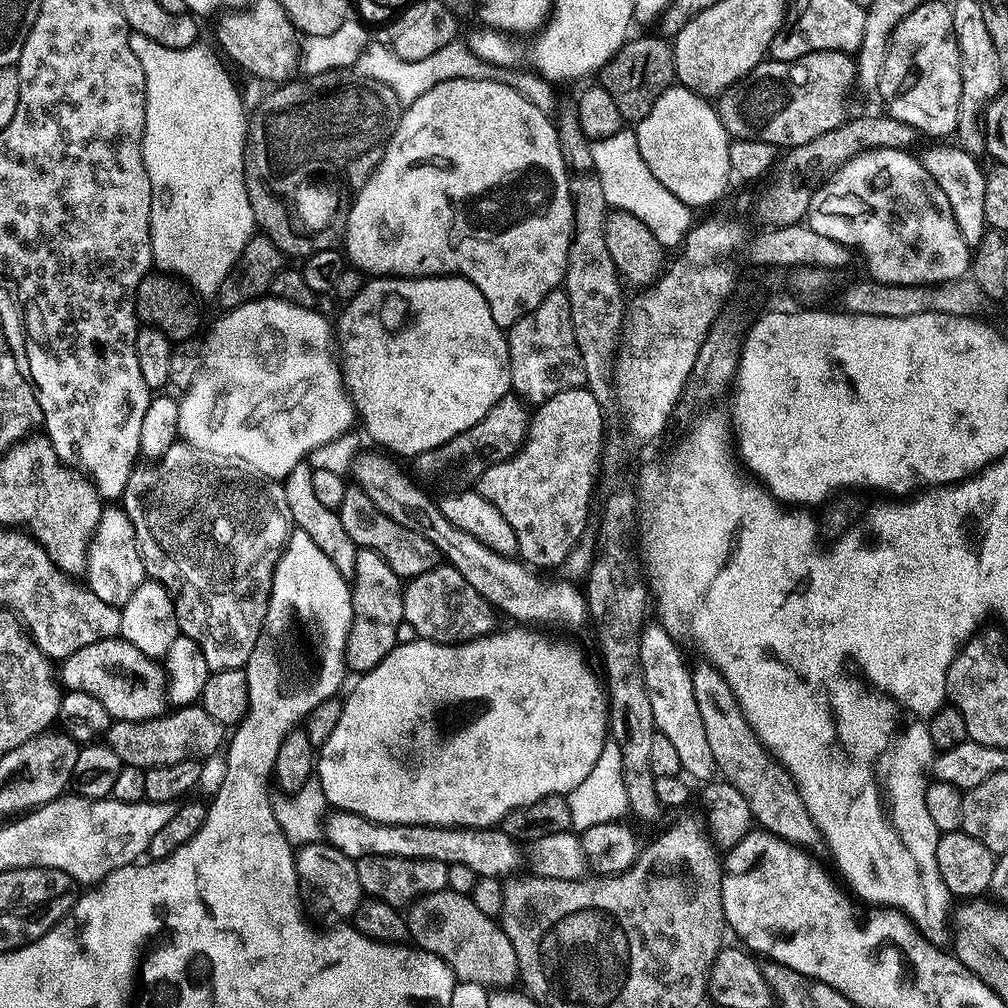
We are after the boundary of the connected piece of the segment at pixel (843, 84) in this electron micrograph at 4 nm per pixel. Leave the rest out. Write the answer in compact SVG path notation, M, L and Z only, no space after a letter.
M811 52L810 54L806 54L802 60L791 60L790 62L765 58L761 60L758 66L754 66L754 70L750 70L750 74L746 74L738 83L732 84L724 93L720 94L718 98L720 121L724 129L727 130L729 137L738 140L757 140L758 142L766 142L767 144L777 146L783 146L783 144L795 146L797 144L805 144L806 142L814 142L814 138L822 138L822 134L826 134L842 126L850 119L848 99L852 96L852 87L857 86L857 84L858 75L856 72L856 61L846 52Z

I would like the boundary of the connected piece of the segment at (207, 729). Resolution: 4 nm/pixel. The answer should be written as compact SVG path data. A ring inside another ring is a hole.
M180 706L149 720L113 720L110 740L121 765L147 770L154 766L170 766L183 760L207 761L207 756L221 751L226 740L226 728L214 722L214 718L210 718L204 708Z

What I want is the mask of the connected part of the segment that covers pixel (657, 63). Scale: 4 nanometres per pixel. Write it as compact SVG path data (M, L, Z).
M663 35L640 36L624 41L610 62L598 73L598 84L614 98L614 103L626 122L635 122L650 114L650 106L658 102L663 92L677 83L672 44Z

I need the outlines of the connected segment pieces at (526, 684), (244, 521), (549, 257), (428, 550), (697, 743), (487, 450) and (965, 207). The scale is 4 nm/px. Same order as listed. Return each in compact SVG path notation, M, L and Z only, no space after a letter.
M508 626L503 630L479 636L464 644L439 644L433 640L405 639L378 662L369 672L363 673L352 688L352 693L342 700L342 716L330 733L330 738L319 745L314 760L314 776L320 781L322 793L333 809L353 812L373 820L375 824L421 824L438 828L490 828L499 825L506 814L516 808L530 806L543 796L563 796L573 792L586 774L594 770L602 746L610 738L608 731L608 698L602 680L588 669L583 658L564 644L551 644L543 640L531 627Z
M177 439L176 443L171 444L165 452L161 453L155 462L137 463L126 482L122 507L134 528L145 577L149 580L156 580L172 596L179 635L190 638L200 647L202 658L206 660L206 666L212 672L243 668L254 650L254 642L258 642L258 634L262 630L266 606L272 593L272 574L288 542L288 534L294 527L290 506L286 506L286 490L283 483L279 480L270 480L267 476L257 476L255 472L235 462L225 462L221 456L215 456L198 446L187 444L185 440Z
M458 78L458 79L457 79L457 80L452 80L452 81L442 81L442 83L441 83L441 84L438 84L438 85L434 85L434 86L433 86L433 88L432 88L432 89L430 89L430 90L428 90L428 91L427 91L427 92L425 92L425 93L424 93L424 94L422 94L422 96L421 96L421 97L419 97L419 98L418 98L418 99L417 99L417 100L416 100L416 101L414 101L414 102L413 102L413 103L412 103L412 104L409 104L409 105L407 105L407 107L405 107L405 108L404 108L404 109L403 109L403 111L401 111L401 113L400 113L400 121L399 121L399 122L398 122L398 126L397 126L397 127L396 127L396 132L395 132L395 134L394 134L394 135L392 135L392 141L390 141L390 142L389 142L389 143L388 143L388 146L387 146L387 148L386 148L386 150L385 150L385 151L384 151L384 157L383 157L383 158L382 158L382 162L381 162L381 163L380 163L380 165L378 165L378 166L377 166L377 167L376 167L376 171L375 171L375 172L373 172L373 174L372 174L372 177L370 177L370 179L369 179L369 180L367 180L367 182L365 182L365 183L364 183L364 186L363 186L363 188L362 188L362 190L361 190L361 191L360 191L360 192L357 192L357 193L356 193L356 195L355 195L355 197L354 197L354 199L353 199L353 202L352 202L352 209L350 209L350 210L349 210L349 211L348 211L348 222L347 222L347 228L346 228L346 230L345 230L345 231L344 231L344 239L343 239L343 241L342 241L342 244L343 244L343 247L344 247L344 248L345 248L345 249L346 249L346 256L347 256L347 259L348 259L348 260L349 260L349 261L351 261L351 263L352 263L352 264L353 264L353 265L355 265L355 267L356 267L356 268L358 268L358 269L360 269L360 271L362 271L362 273L364 273L364 274L367 274L367 275L368 275L368 276L369 276L369 277L372 277L372 278L415 278L415 277L417 277L417 276L464 276L464 277L466 277L466 278L467 278L467 279L468 279L468 281L469 281L469 282L470 282L470 283L471 283L471 284L473 284L473 285L474 285L474 286L478 286L478 290L482 290L482 294L483 294L483 295L484 295L484 297L485 297L485 298L486 298L486 302L487 302L487 303L488 303L488 305L489 305L489 306L490 306L490 314L494 314L494 322L498 322L498 326L499 326L499 327L500 327L500 328L503 328L503 329L505 329L505 330L507 330L507 329L509 329L509 328L512 328L512 327L513 327L513 326L514 326L514 322L518 322L518 321L519 321L519 320L521 320L521 319L522 319L522 317L523 317L523 316L525 316L525 315L526 315L526 314L530 314L530 313L531 313L531 312L533 312L533 310L535 310L535 309L536 309L536 307L537 307L537 306L538 306L538 302L542 302L542 298L546 298L546 294L550 294L550 293L551 293L551 292L555 292L555 291L557 291L557 289L559 289L559 288L560 288L560 287L561 287L561 285L563 285L563 282L564 282L564 275L565 275L565 274L566 274L566 270L567 270L567 269L568 269L568 255L569 255L569 254L570 254L570 246L571 246L571 245L572 245L572 227L573 227L573 226L574 226L574 210L573 210L573 209L572 209L572 195L571 195L571 194L570 194L570 186L569 186L569 185L568 185L568 167L567 167L567 166L566 166L566 162L565 162L565 161L564 161L564 155L563 155L563 154L562 154L562 146L561 146L561 145L560 145L560 133L559 133L559 131L558 131L558 128L557 128L557 125L555 125L555 126L554 126L554 125L552 125L552 122L554 122L554 120L553 120L553 117L552 117L552 116L547 116L547 115L546 115L546 114L544 114L544 113L542 113L542 111L540 111L540 110L538 110L538 106L534 106L534 104L533 104L533 103L531 103L531 102L528 102L528 101L527 101L527 100L526 100L526 98L524 98L524 97L523 97L523 96L522 96L522 94L521 94L521 93L519 93L519 92L518 92L518 90L514 90L514 89L511 89L511 88L510 88L510 86L508 86L508 85L506 85L506 84L503 84L503 83L502 83L502 82L496 82L496 81L476 81L476 80L475 80L475 79L474 79L474 78Z
M348 487L338 511L342 526L346 530L346 534L350 534L350 538L354 538L357 549L369 548L382 554L382 558L388 563L390 570L394 570L396 576L411 578L418 574L426 574L426 570L435 568L437 564L441 563L442 557L440 551L434 546L434 542L422 538L422 534L414 534L414 530L406 530L406 526L402 526L391 520L386 514L382 514L378 510L378 506L374 506L374 502L370 502L370 498L360 487Z
M648 622L643 625L640 633L640 666L646 694L650 694L650 710L654 710L656 731L670 738L670 743L678 754L681 769L693 781L711 781L711 776L715 777L718 769L706 738L706 730L702 727L698 701L694 698L692 670L689 661L684 661L679 646L672 641L672 636L667 631L671 632L663 623Z
M515 394L506 395L489 410L482 422L450 438L450 442L415 457L416 470L424 479L441 484L444 490L471 489L476 479L490 470L490 466L501 464L520 451L528 438L529 423L529 405Z
M938 142L934 148L919 153L918 159L925 170L938 182L942 194L950 201L950 210L954 214L954 222L958 222L958 230L967 242L969 249L975 250L982 242L985 232L989 231L986 222L986 182L988 181L985 169L980 169L980 164L973 153L962 146L951 148L948 142Z

